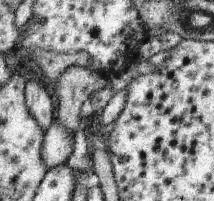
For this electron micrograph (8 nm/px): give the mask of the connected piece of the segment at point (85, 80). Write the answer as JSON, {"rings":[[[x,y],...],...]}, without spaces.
{"rings":[[[70,65],[53,84],[58,94],[58,108],[55,108],[54,121],[58,121],[74,135],[89,95],[109,86],[109,82],[109,78],[100,71]]]}

